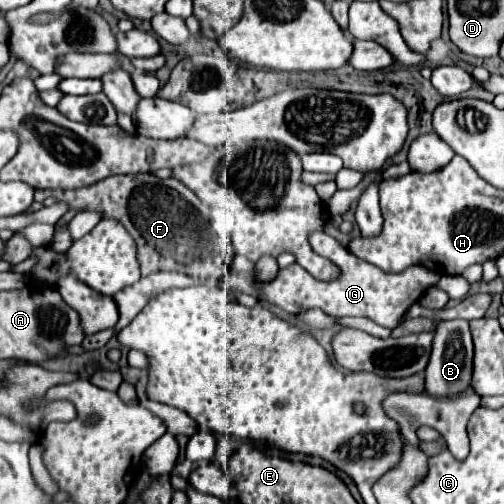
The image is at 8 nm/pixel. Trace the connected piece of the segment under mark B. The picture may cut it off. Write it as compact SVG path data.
M454 319L442 321L436 327L436 337L432 343L432 355L426 367L426 391L434 397L452 397L464 393L472 387L472 367L474 365L474 345L468 329L468 321Z

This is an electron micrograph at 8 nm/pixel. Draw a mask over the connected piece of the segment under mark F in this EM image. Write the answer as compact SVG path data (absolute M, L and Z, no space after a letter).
M138 173L138 175L114 175L108 179L102 179L94 185L80 187L80 189L36 189L34 201L44 201L48 197L54 197L58 203L66 203L70 211L98 211L102 213L104 219L116 219L120 221L126 231L132 235L136 241L136 255L140 263L142 275L154 273L154 271L184 271L188 275L196 277L212 277L212 279L222 279L230 267L232 261L232 241L222 241L216 235L216 229L212 229L210 219L212 219L212 209L196 197L194 191L190 191L182 181L172 179L160 179L152 173Z

